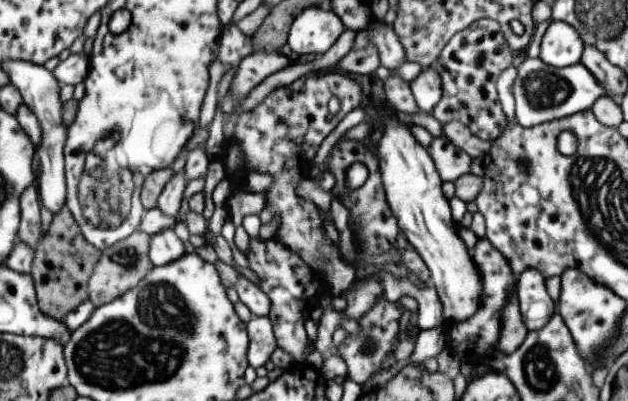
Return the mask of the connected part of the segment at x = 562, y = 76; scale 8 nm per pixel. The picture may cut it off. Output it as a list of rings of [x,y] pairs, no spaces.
[[[539,56],[528,57],[519,65],[512,90],[516,103],[516,122],[523,127],[533,127],[590,109],[597,99],[606,95],[606,89],[581,62],[557,69],[543,62]]]

